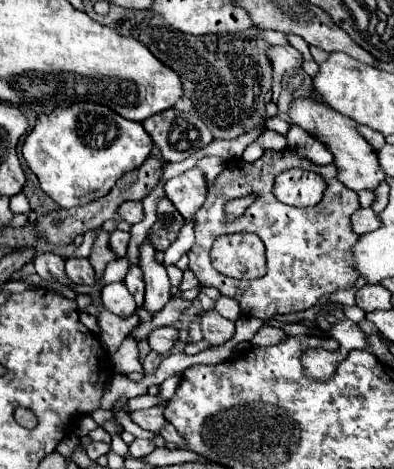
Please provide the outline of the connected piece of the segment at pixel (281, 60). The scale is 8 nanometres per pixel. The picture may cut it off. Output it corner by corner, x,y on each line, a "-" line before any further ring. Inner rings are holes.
292,45
284,47
272,47
268,51
268,57
274,65
274,87
272,87
272,101
277,104
278,98
282,92
282,77
286,73
298,71
302,67
302,53
296,51

